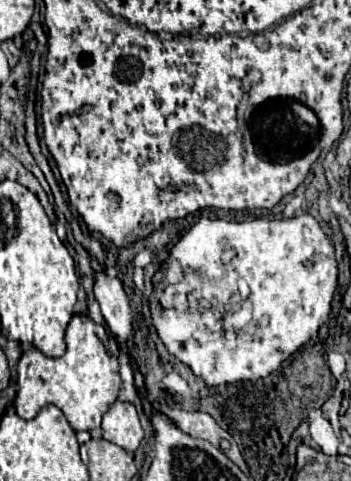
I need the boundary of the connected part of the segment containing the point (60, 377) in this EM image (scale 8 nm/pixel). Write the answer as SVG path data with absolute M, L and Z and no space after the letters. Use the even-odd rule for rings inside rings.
M74 315L66 329L66 353L60 359L48 359L34 347L26 349L18 362L16 413L22 419L34 419L46 405L56 405L74 431L100 427L102 415L116 401L122 387L116 359L106 351L102 337L104 327L96 325L88 315Z

